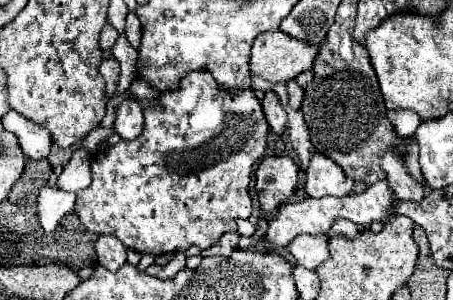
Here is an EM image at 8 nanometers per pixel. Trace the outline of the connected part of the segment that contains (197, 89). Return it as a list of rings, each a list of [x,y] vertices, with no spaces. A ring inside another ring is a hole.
[[[190,72],[180,82],[180,90],[164,92],[164,94],[158,96],[158,100],[152,106],[144,108],[144,130],[142,130],[142,134],[138,138],[134,138],[134,140],[120,140],[118,144],[110,146],[106,152],[90,156],[92,184],[76,194],[76,208],[74,208],[74,212],[78,214],[80,222],[86,226],[88,232],[98,234],[98,236],[116,236],[126,248],[132,248],[132,250],[136,250],[140,254],[160,256],[160,254],[168,254],[168,252],[182,252],[182,250],[188,250],[190,246],[198,246],[200,250],[206,250],[222,234],[236,230],[236,220],[238,218],[248,218],[252,214],[250,184],[252,184],[252,174],[256,170],[256,164],[264,158],[268,130],[270,130],[270,126],[266,124],[266,118],[264,118],[264,112],[262,112],[262,104],[256,98],[252,88],[228,92],[222,86],[216,84],[216,80],[210,76],[210,72]]]

